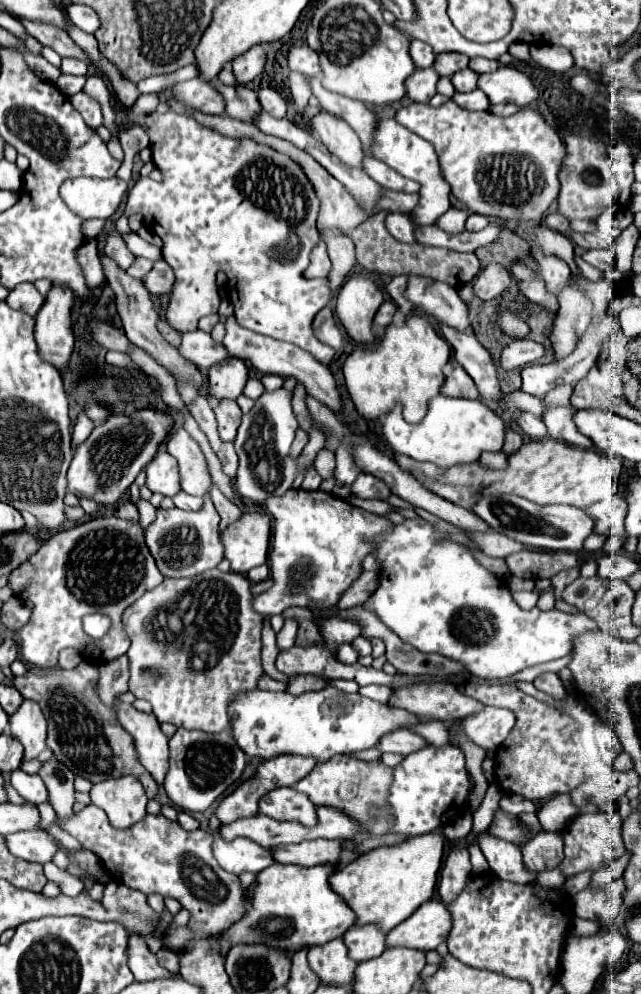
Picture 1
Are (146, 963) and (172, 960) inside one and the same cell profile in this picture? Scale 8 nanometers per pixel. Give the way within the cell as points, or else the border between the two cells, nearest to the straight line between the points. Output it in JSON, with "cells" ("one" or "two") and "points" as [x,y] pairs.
{"cells":"two","points":[[156,955],[157,961],[167,971],[169,971],[169,973],[172,974],[172,976]]}

